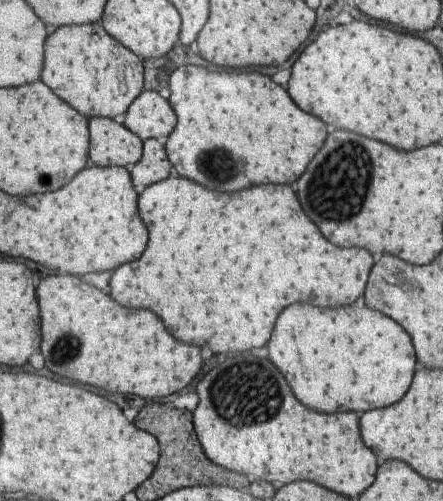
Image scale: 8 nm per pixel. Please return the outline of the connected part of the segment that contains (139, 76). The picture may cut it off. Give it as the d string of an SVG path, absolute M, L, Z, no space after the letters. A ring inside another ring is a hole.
M102 24L50 29L44 64L46 74L42 74L42 82L50 82L50 86L54 86L70 106L78 106L86 118L114 120L116 116L124 116L144 90L143 59L122 46Z

